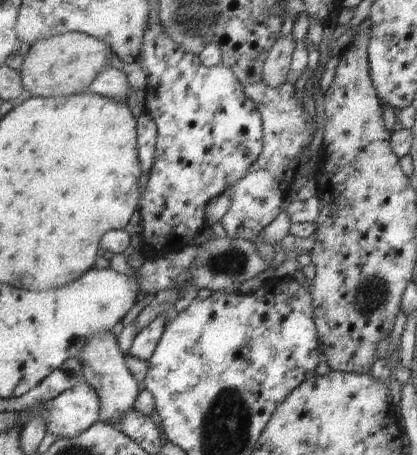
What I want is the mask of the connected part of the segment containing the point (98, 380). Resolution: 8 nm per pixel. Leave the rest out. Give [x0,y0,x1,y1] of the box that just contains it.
[79,331,140,426]

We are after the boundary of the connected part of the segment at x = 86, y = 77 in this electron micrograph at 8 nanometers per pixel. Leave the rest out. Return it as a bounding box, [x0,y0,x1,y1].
[19,31,112,97]

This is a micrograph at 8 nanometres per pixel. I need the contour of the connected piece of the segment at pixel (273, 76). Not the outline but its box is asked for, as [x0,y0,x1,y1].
[261,33,295,88]

